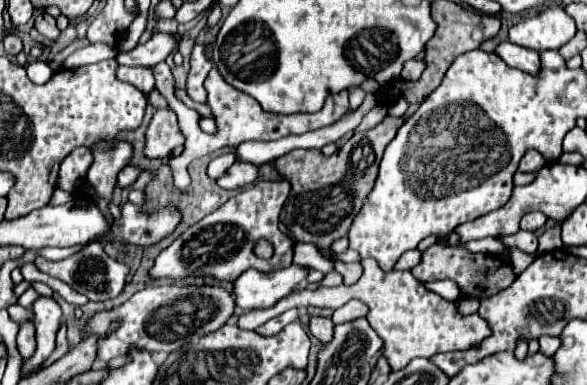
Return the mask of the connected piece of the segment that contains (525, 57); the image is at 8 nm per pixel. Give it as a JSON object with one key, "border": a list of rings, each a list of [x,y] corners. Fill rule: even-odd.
{"border":[[[512,42],[498,44],[496,50],[494,50],[494,54],[500,56],[508,66],[524,70],[528,74],[532,74],[532,72],[536,74],[538,68],[540,68],[540,58],[538,58],[536,50],[528,50],[524,46],[516,46]]]}

